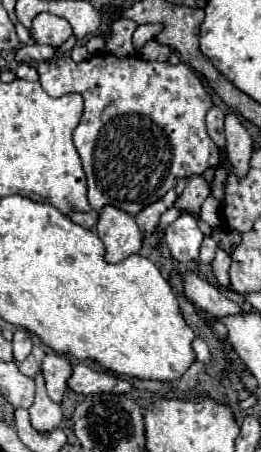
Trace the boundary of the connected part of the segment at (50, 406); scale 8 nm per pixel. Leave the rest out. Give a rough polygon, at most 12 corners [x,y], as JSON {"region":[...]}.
{"region":[[43,373],[29,407],[31,425],[47,433],[61,423],[61,405],[47,397]]}

